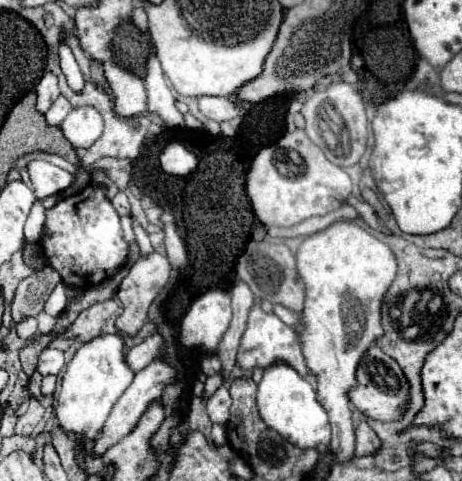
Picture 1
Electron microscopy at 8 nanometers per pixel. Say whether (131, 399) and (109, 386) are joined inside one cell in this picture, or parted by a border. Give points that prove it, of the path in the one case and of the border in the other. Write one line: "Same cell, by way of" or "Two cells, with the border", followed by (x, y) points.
Two cells, with the border (94, 441), (100, 435), (116, 402), (132, 384), (135, 373)

